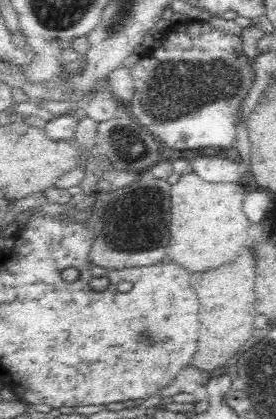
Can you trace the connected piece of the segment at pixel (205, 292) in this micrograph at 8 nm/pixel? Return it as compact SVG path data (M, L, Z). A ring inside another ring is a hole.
M245 251L237 257L233 263L221 265L215 271L209 273L193 273L191 285L199 297L199 341L197 341L197 353L193 355L193 361L189 363L203 374L208 372L220 372L225 368L227 360L233 358L240 349L245 349L252 341L251 335L254 329L253 321L258 313L255 313L255 259L253 251Z

